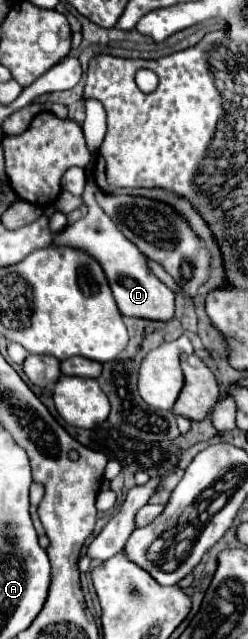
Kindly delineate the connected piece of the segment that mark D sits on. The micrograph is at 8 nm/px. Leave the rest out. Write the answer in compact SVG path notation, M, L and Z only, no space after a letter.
M90 194L90 210L78 222L66 226L62 232L54 234L56 246L68 246L82 250L88 256L96 258L102 266L114 300L124 316L138 316L150 320L170 320L174 316L174 292L154 276L148 268L148 258L114 226L114 222L100 210L96 200Z

